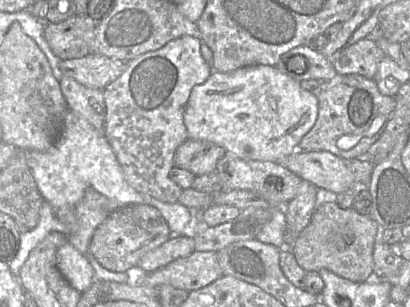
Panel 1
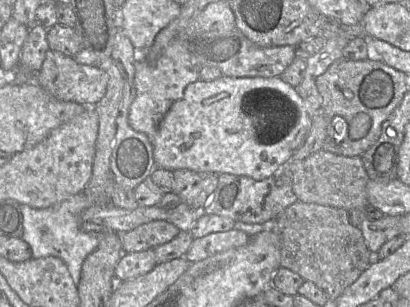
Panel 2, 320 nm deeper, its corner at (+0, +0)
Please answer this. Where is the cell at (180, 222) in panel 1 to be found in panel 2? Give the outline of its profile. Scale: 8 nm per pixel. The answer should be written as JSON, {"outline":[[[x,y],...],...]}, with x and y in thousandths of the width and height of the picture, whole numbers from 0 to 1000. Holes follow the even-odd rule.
{"outline":[[[207,625],[190,629],[117,678],[90,681],[49,664],[56,707],[54,779],[71,795],[80,840],[134,834],[151,844],[178,919],[190,932],[200,860],[210,837],[229,821],[251,779],[254,756],[205,756],[195,746],[195,697],[202,684],[237,664]]]}

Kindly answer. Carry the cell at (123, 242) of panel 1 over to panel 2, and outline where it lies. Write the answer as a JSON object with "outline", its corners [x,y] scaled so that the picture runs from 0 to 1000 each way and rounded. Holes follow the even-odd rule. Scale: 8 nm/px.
{"outline":[[[376,717],[295,762],[300,824],[376,811],[422,782],[441,752],[424,730]]]}

